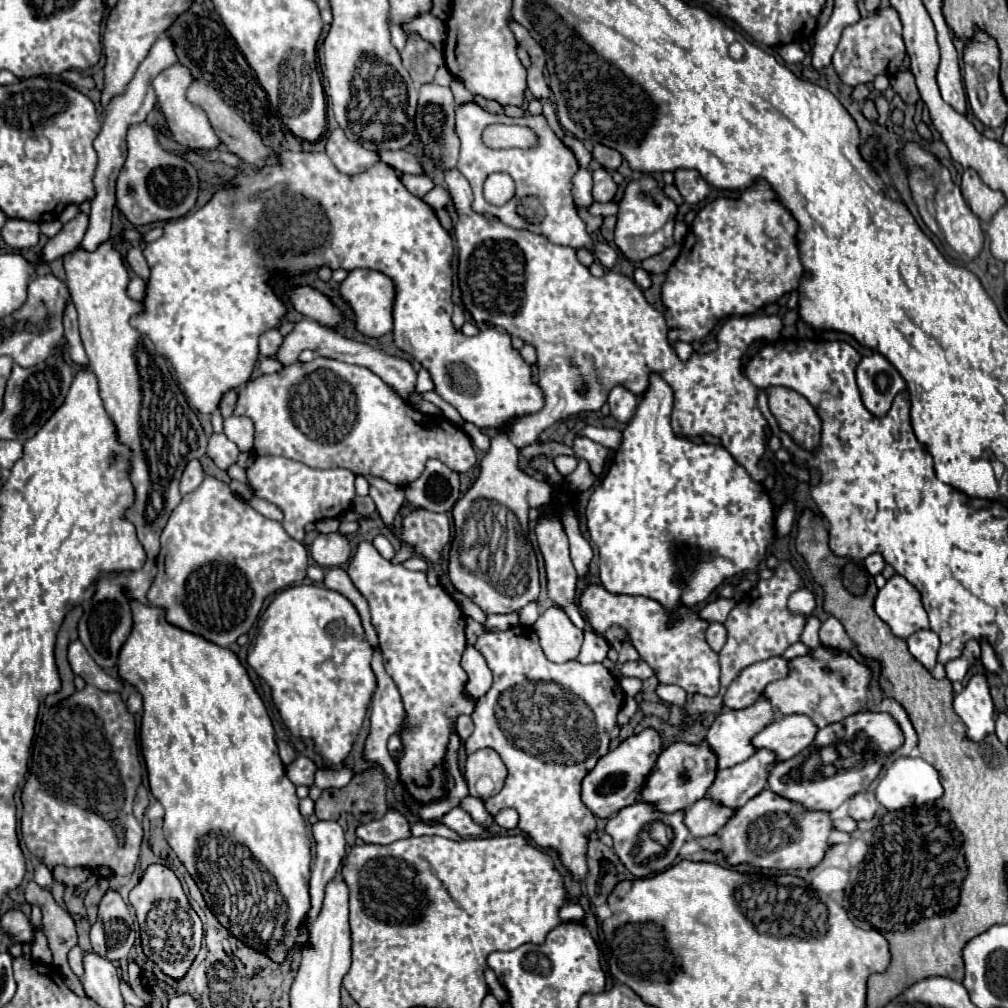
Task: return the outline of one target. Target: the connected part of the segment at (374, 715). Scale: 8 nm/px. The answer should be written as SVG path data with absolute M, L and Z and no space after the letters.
M378 648L373 653L371 669L373 669L375 677L377 677L377 689L375 689L375 695L373 695L373 701L371 701L371 735L365 741L365 757L372 764L380 766L391 781L398 781L398 767L395 762L392 762L392 757L389 754L384 754L384 749L385 745L387 745L387 739L391 735L401 735L401 731L405 729L405 709L403 709L401 695L399 695L393 679L385 673L381 651Z

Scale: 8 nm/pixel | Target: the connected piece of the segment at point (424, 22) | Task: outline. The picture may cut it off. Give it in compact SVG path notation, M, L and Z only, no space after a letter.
M421 13L421 15L413 17L411 21L403 23L401 27L407 35L419 35L423 41L433 45L435 49L439 49L439 51L443 49L447 31L445 31L445 23L439 17L435 17L431 13Z

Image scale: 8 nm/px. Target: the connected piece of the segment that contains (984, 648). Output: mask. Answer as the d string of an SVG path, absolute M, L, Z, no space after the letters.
M981 643L981 663L989 673L1001 673L1001 663L995 657L995 651L989 643Z

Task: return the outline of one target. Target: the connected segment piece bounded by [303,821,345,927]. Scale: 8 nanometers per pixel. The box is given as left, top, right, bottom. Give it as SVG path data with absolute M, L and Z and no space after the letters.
M317 821L313 825L313 837L317 845L317 861L311 869L311 881L309 881L311 909L305 915L303 927L309 927L317 919L323 907L325 887L329 881L337 877L341 859L345 857L345 835L337 821Z

